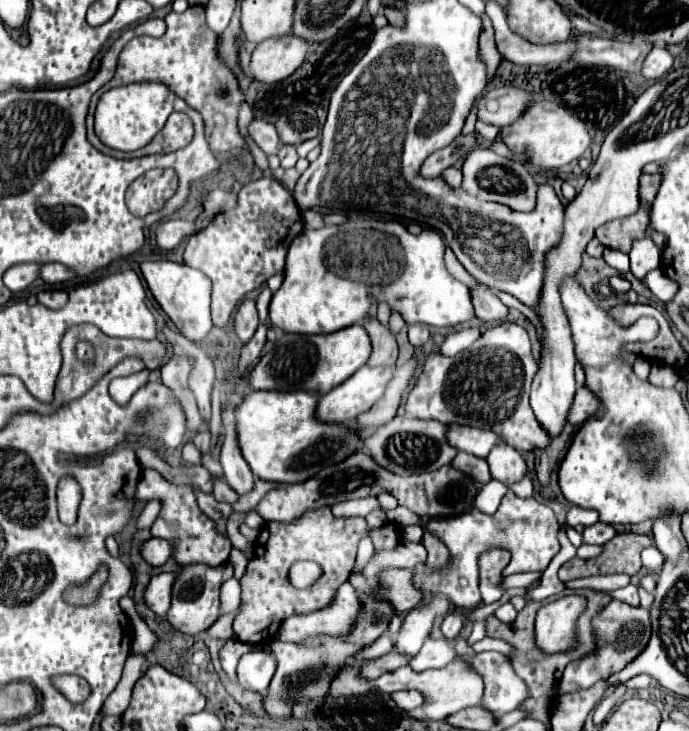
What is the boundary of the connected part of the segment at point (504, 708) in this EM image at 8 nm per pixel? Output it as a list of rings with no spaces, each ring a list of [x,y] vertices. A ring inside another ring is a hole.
[[[493,651],[477,653],[467,659],[473,671],[485,679],[485,695],[481,699],[483,709],[493,715],[503,715],[517,709],[527,695],[525,683],[513,673],[513,667],[507,663],[505,657],[493,655]]]

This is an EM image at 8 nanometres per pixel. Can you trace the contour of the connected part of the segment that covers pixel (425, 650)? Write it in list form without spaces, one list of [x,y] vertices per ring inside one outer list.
[[[427,639],[421,647],[421,651],[411,657],[409,667],[413,671],[425,671],[431,667],[445,667],[455,659],[455,649],[451,641],[433,641]]]

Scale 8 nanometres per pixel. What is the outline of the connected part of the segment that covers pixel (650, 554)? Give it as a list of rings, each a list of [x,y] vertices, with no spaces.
[[[645,547],[641,551],[641,561],[643,561],[643,567],[657,571],[663,565],[663,555],[655,547]]]

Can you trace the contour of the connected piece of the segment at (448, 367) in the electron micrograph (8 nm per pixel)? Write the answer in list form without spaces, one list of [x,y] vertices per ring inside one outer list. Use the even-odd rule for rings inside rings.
[[[501,323],[487,329],[471,349],[455,355],[429,355],[417,385],[411,389],[405,413],[417,419],[435,419],[441,423],[459,423],[477,429],[495,431],[517,451],[545,449],[551,439],[529,405],[529,389],[537,361],[531,353],[527,331],[517,323]]]

